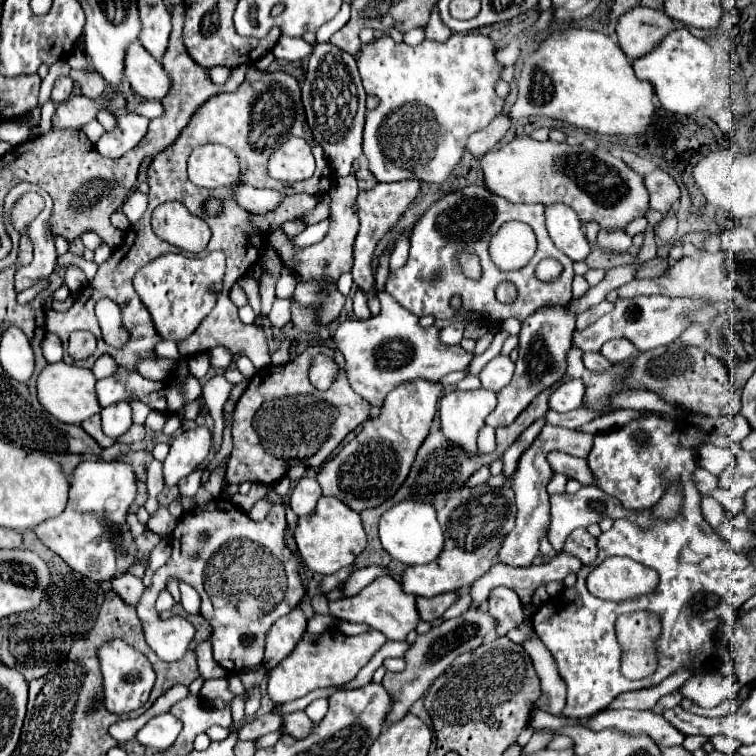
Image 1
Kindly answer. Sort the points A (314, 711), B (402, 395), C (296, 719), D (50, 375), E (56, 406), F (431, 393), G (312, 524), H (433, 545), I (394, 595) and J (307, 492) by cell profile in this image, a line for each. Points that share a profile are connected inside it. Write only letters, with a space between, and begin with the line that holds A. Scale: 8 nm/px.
A
B F
C
D E
G
H
I
J

